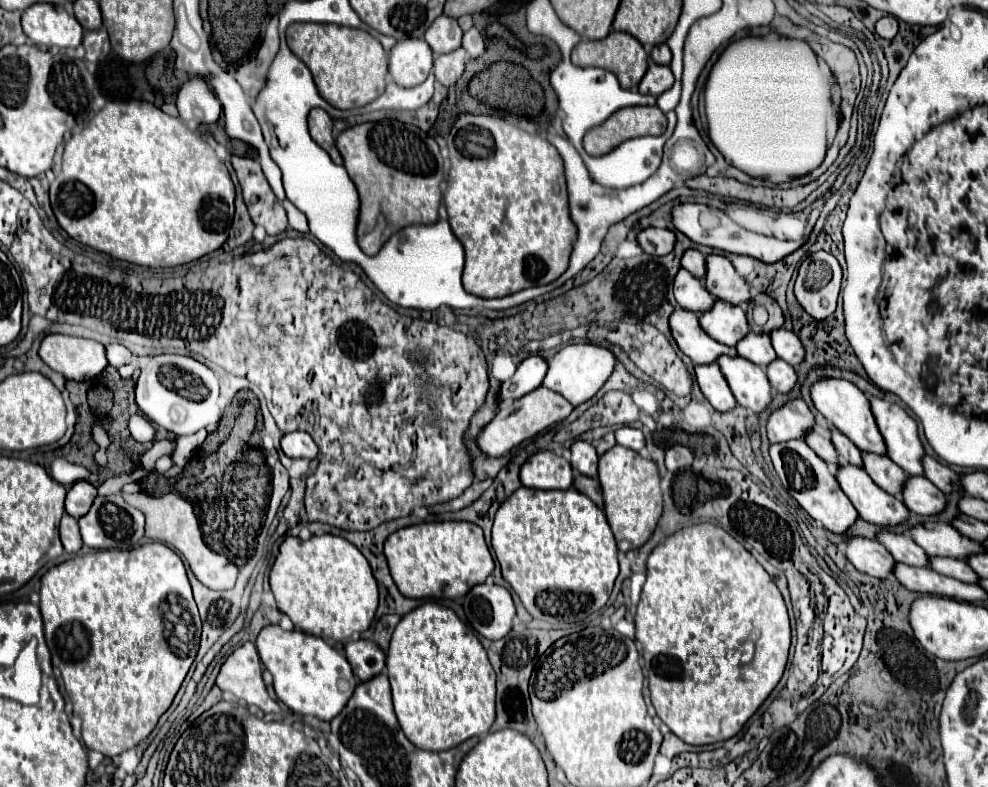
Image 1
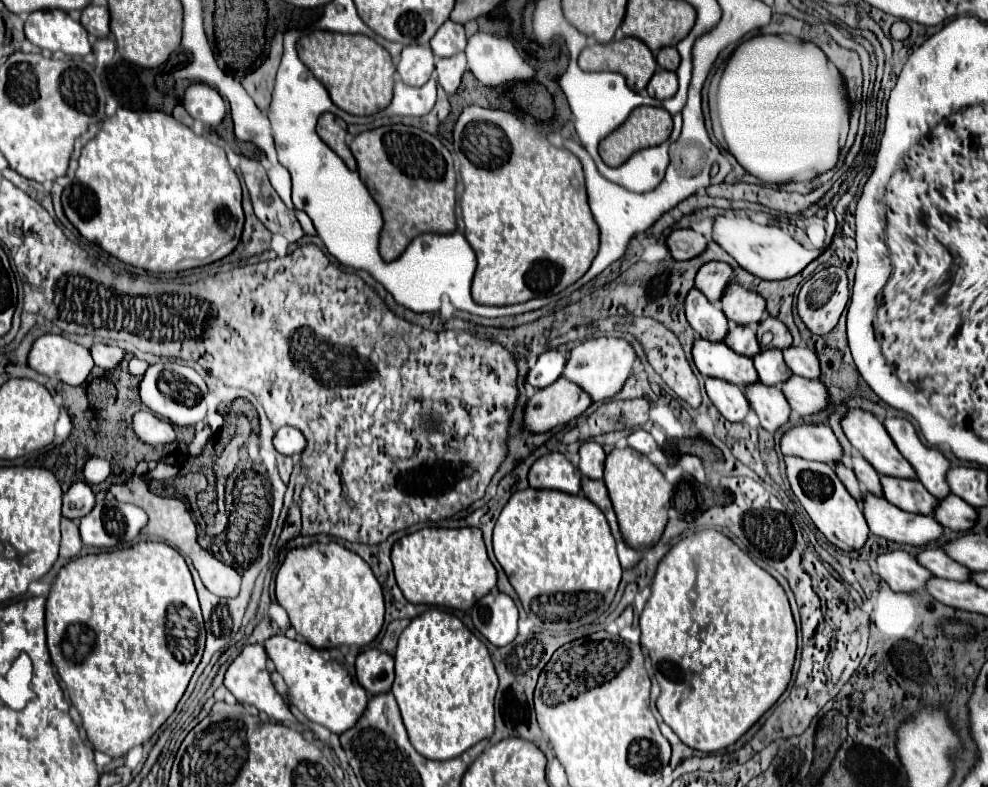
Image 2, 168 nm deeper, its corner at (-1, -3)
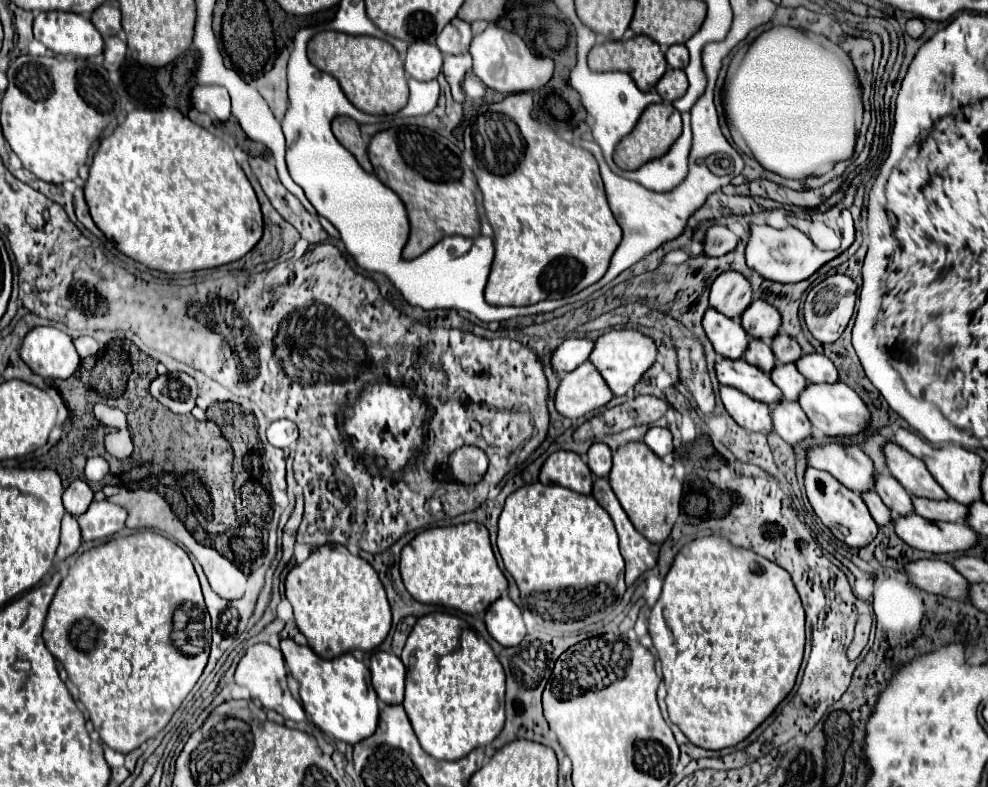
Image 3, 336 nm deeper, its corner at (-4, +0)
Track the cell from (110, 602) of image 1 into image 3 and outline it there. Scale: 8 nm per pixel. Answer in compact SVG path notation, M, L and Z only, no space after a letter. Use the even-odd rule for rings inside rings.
M152 531L94 547L68 569L50 603L42 637L78 687L80 703L110 749L130 753L154 737L192 691L208 661L208 613L202 611L206 607L188 553ZM188 601L202 603L202 609L180 605Z

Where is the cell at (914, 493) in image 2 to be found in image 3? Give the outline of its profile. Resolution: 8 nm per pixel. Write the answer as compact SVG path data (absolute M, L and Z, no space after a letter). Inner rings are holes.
M912 495L912 505L914 513L928 521L964 521L968 509L966 505L960 505L958 501L946 499L946 501L934 501L926 497L916 497Z

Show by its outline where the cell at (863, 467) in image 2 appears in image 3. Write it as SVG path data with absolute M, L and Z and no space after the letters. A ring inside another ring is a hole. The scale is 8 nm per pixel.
M874 473L874 491L880 495L884 505L892 511L892 515L908 515L912 513L912 501L906 489L886 473Z

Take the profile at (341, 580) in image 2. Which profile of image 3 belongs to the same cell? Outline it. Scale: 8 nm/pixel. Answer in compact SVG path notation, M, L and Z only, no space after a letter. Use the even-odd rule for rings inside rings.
M322 545L310 553L310 557L290 569L286 575L286 599L294 607L294 619L300 633L306 637L308 645L314 653L324 659L334 659L346 651L376 649L388 635L392 625L390 605L386 599L386 591L378 579L374 567L362 559L360 555L352 555L344 545Z

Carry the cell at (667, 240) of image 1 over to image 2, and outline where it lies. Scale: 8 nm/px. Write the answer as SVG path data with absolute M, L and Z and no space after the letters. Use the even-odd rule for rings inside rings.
M675 230L667 238L667 246L675 260L691 260L709 246L709 240L695 230Z

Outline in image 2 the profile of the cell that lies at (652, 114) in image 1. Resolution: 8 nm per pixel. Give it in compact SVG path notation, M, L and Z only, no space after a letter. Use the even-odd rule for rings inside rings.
M639 106L617 130L599 146L599 154L607 166L621 166L629 156L643 148L663 144L673 130L671 114L665 108Z

